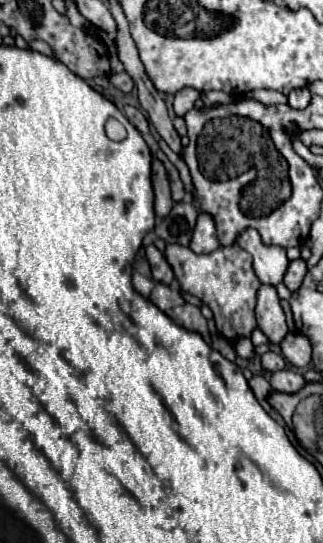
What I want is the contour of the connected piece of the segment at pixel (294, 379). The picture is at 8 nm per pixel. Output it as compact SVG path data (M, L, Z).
M290 369L274 373L270 383L272 383L272 389L280 391L280 393L296 393L306 385L304 377L300 373L296 373L296 371L290 371Z

